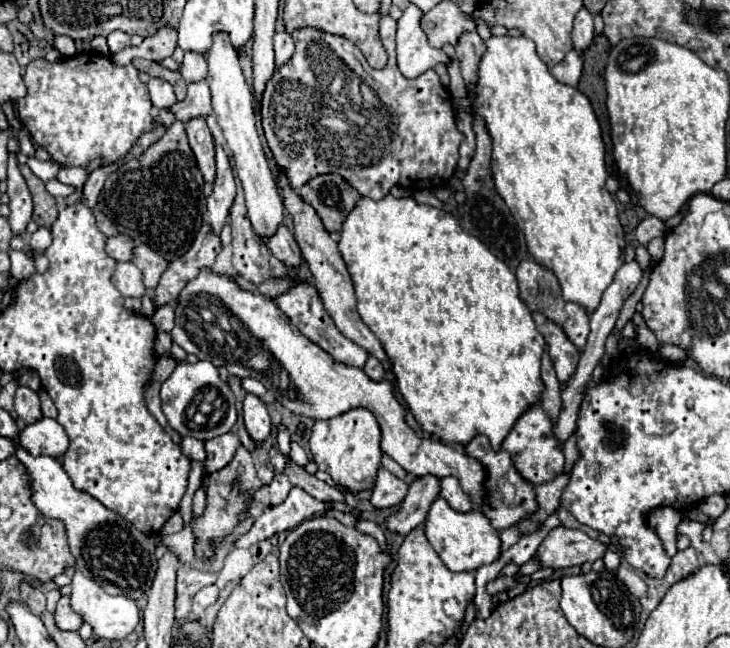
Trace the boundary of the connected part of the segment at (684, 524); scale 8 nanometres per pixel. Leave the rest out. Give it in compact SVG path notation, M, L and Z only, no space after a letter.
M682 520L678 524L678 534L686 534L690 540L692 540L692 546L696 550L700 550L700 534L704 532L706 524L702 522L694 522L694 520Z

